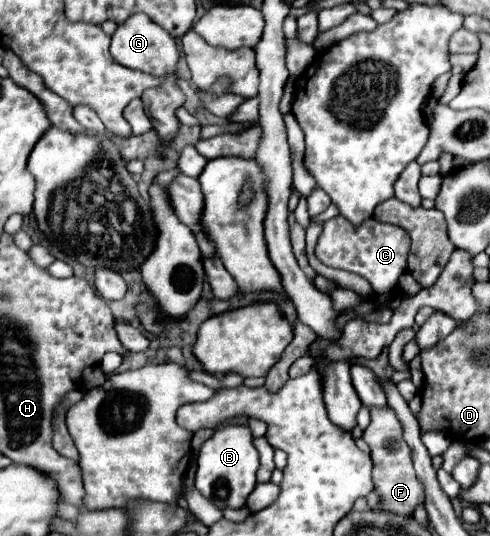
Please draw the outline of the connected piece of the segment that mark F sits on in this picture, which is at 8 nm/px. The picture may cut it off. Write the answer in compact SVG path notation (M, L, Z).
M370 408L370 416L372 422L364 430L362 438L370 446L370 456L374 462L374 492L380 498L374 512L388 512L410 518L414 510L424 504L424 486L412 468L412 452L402 438L402 428L392 408Z

